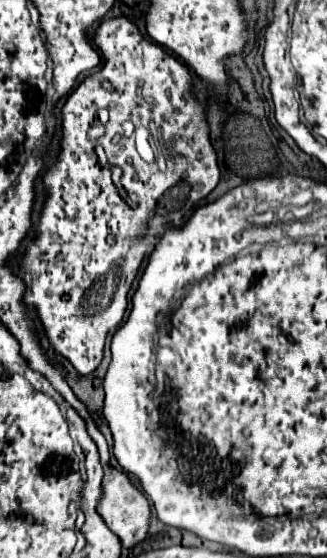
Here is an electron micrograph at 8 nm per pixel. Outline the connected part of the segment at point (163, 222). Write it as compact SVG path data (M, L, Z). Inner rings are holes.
M128 17L104 19L94 33L94 43L104 57L102 69L86 77L68 95L62 107L60 153L56 157L56 163L42 177L42 183L46 187L46 201L36 227L36 239L28 243L24 255L18 259L17 263L26 286L24 302L27 314L31 308L35 310L54 351L64 359L68 359L80 375L90 375L100 365L104 357L106 337L110 329L116 329L124 317L124 311L128 305L128 291L138 273L142 259L150 255L156 241L162 237L166 229L184 225L186 217L192 213L196 203L202 201L220 181L218 157L210 143L210 125L208 125L204 107L192 95L190 69L184 63L180 63L168 49L146 39ZM98 107L106 107L110 111L110 119L104 125L106 129L104 137L92 141L88 137L88 129L94 123L94 115ZM154 119L158 121L160 128L156 129L155 124L152 124L151 127L155 129L151 135L147 127ZM122 121L134 123L135 129L132 135L134 135L136 147L134 147L134 139L124 139L124 133L120 129ZM98 141L102 143L102 147L106 147L110 165L118 165L122 169L126 167L126 181L128 179L132 181L134 173L136 175L144 173L142 177L146 179L146 187L140 189L140 193L128 191L128 199L124 199L118 193L116 185L110 179L110 169L98 167L98 161L94 155L94 145ZM150 142L158 146L164 155L163 158L167 158L169 163L174 163L172 167L174 171L168 171L172 173L170 181L174 181L174 185L168 187L168 173L166 175L162 173L162 177L158 177L158 171L150 169L150 150L153 149ZM142 159L149 162L146 163L146 169L142 171L142 165L140 169L134 169L136 163L144 163Z

